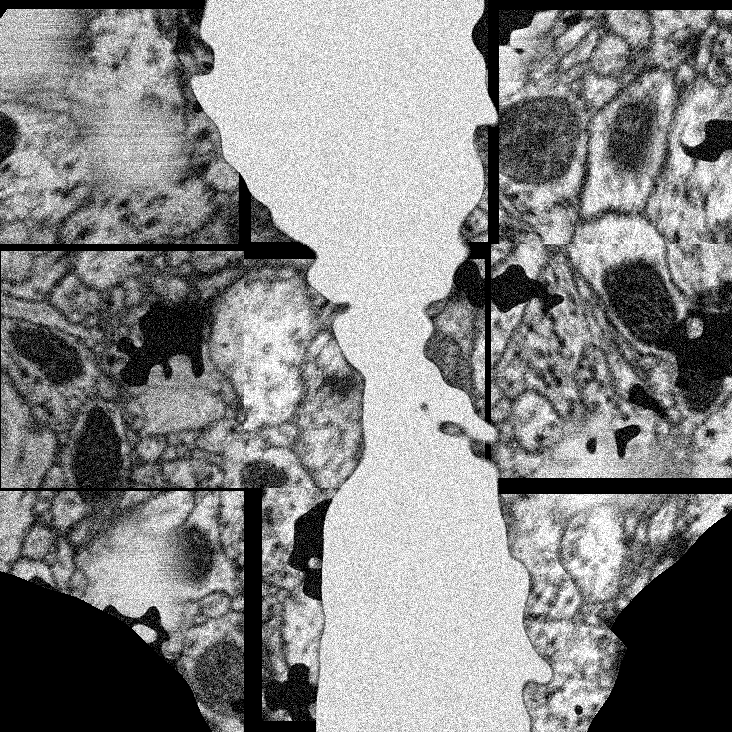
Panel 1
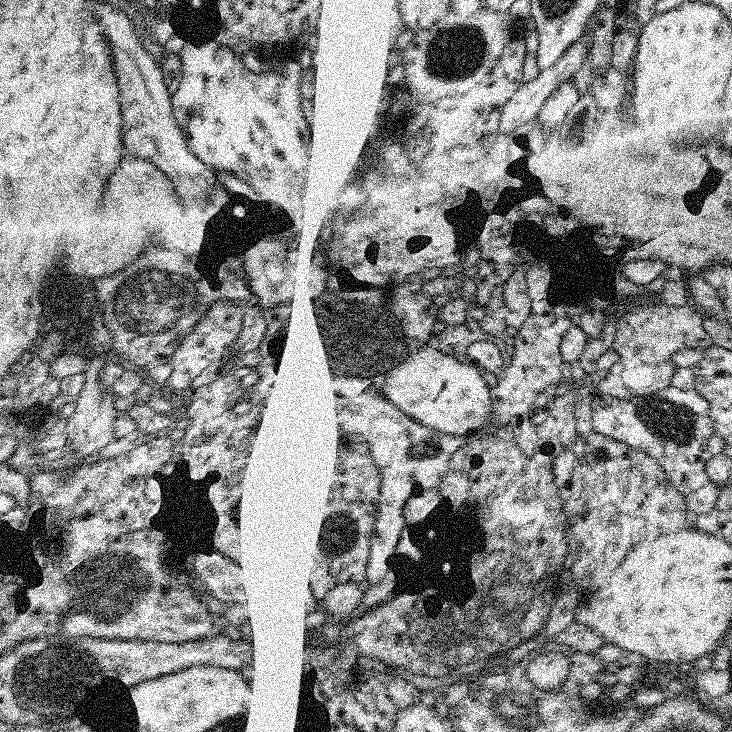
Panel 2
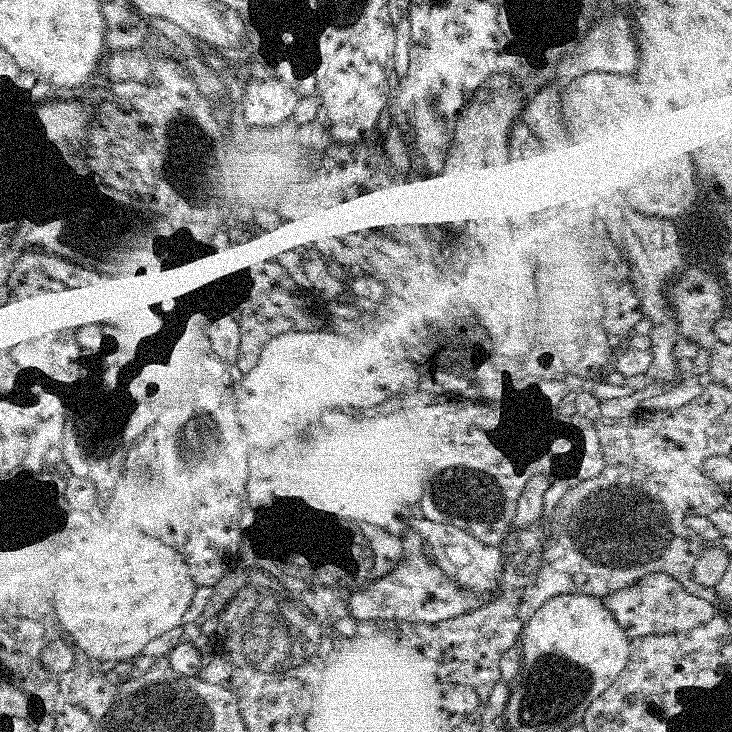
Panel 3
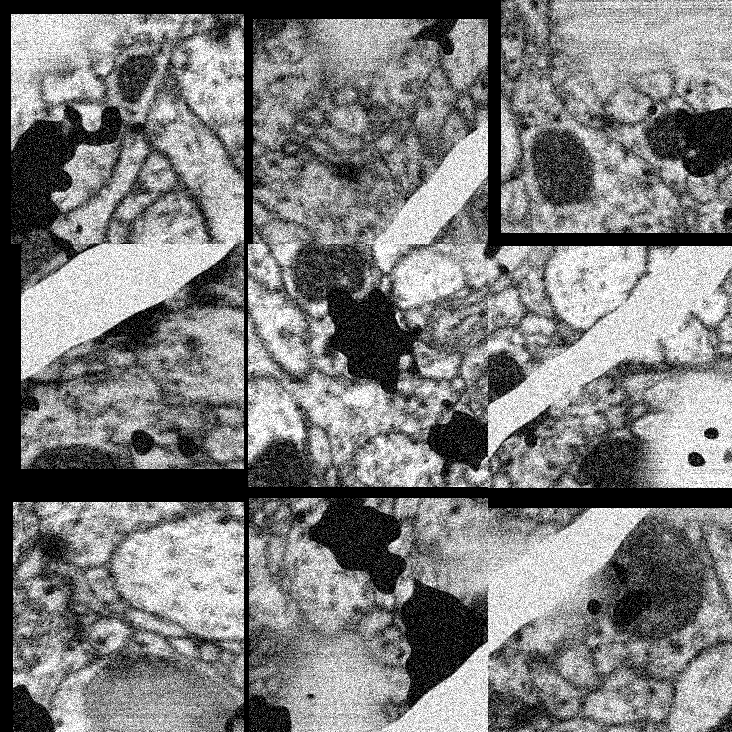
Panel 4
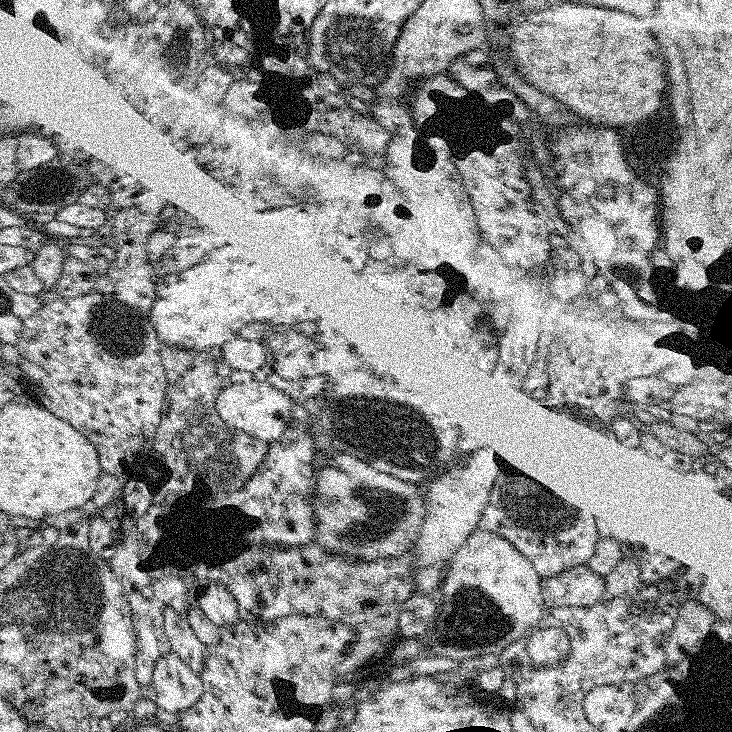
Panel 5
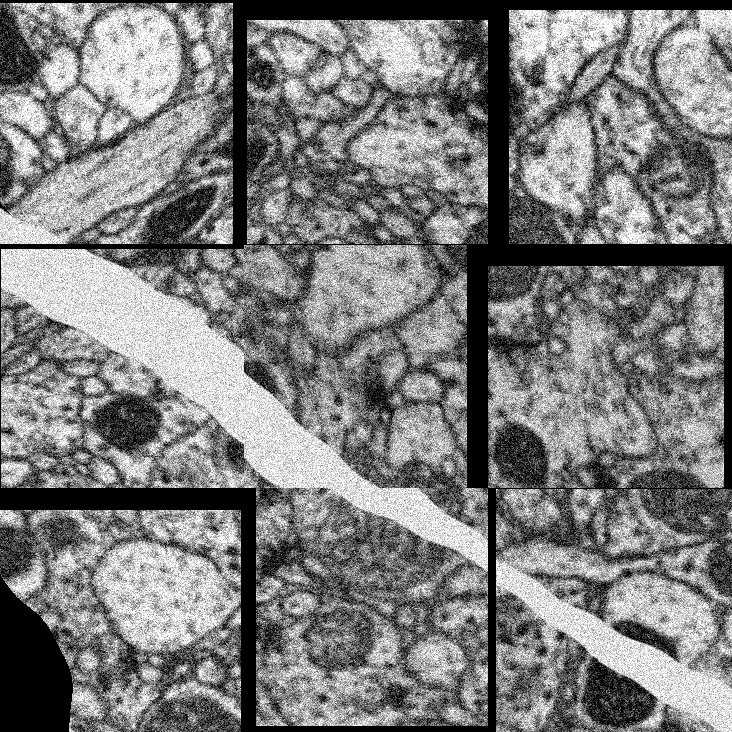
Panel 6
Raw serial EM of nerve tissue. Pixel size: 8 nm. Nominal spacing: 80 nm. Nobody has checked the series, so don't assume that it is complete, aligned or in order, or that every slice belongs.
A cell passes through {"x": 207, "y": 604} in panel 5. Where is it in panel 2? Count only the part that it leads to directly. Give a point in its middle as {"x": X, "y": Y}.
{"x": 421, "y": 731}

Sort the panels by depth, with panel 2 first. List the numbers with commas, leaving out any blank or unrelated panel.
2, 6, 1, 3, 4, 5

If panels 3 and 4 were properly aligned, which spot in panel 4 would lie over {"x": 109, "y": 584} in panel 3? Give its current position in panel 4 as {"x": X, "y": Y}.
{"x": 227, "y": 567}

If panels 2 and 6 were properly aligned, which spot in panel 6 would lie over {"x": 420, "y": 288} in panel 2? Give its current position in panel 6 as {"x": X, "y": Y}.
{"x": 431, "y": 206}

